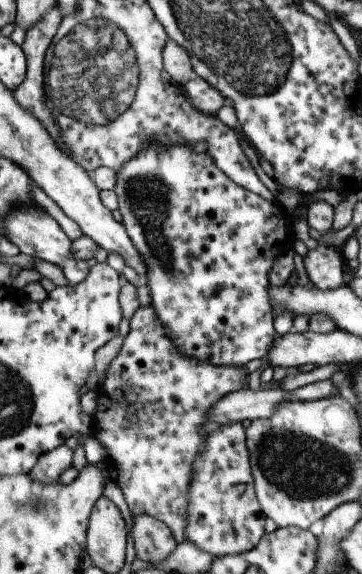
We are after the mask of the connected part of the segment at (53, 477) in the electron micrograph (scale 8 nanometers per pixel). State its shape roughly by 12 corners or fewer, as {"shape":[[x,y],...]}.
{"shape":[[68,445],[45,454],[30,475],[42,484],[57,483],[73,465]]}

